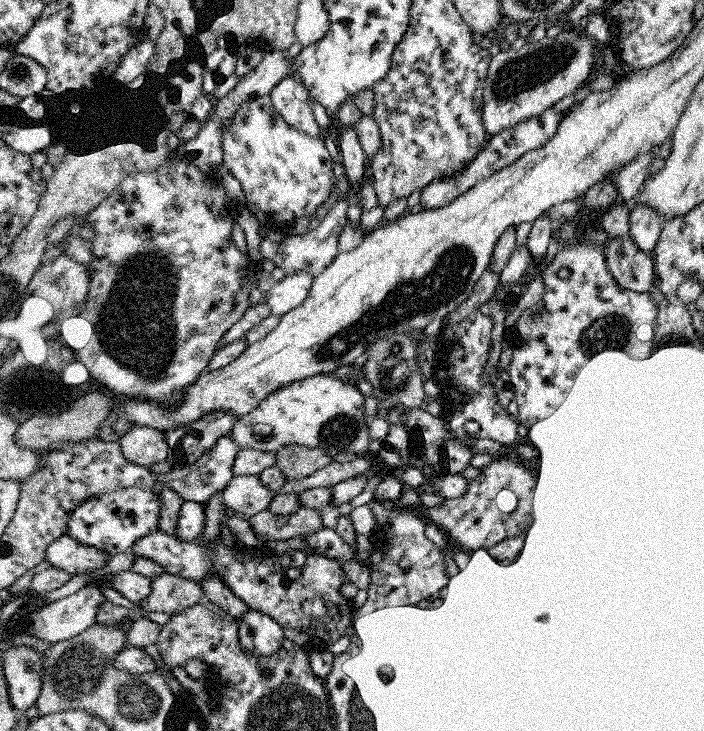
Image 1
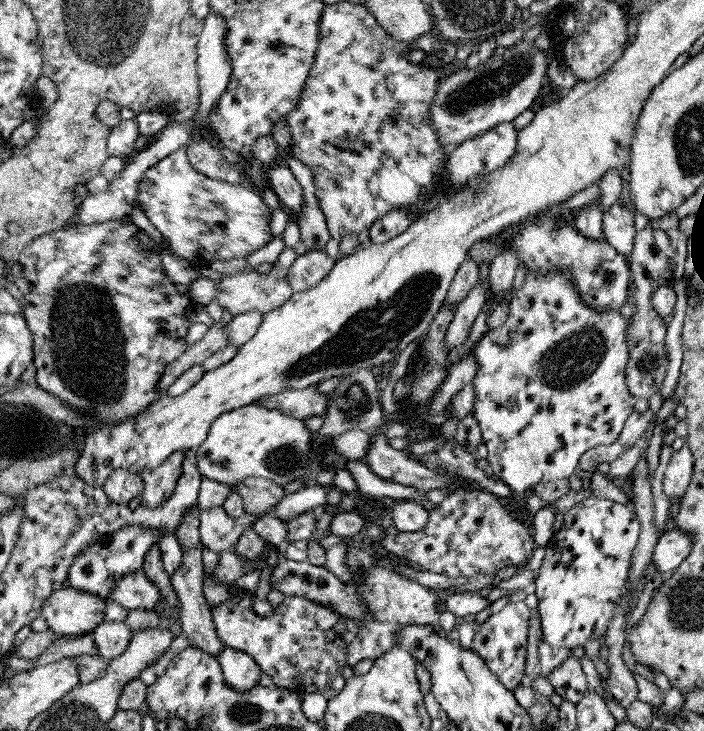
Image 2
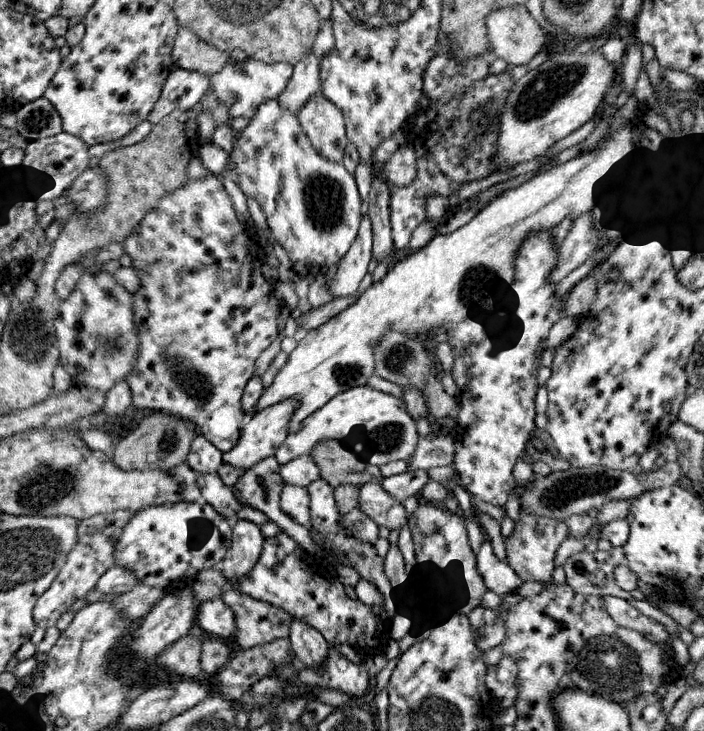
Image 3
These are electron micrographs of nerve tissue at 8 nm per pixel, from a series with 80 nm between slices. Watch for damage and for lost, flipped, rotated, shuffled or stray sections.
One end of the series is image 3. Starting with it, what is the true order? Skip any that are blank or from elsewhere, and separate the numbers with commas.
3, 1, 2

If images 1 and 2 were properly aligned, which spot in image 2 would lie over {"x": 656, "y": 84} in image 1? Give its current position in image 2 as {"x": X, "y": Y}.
{"x": 601, "y": 103}

